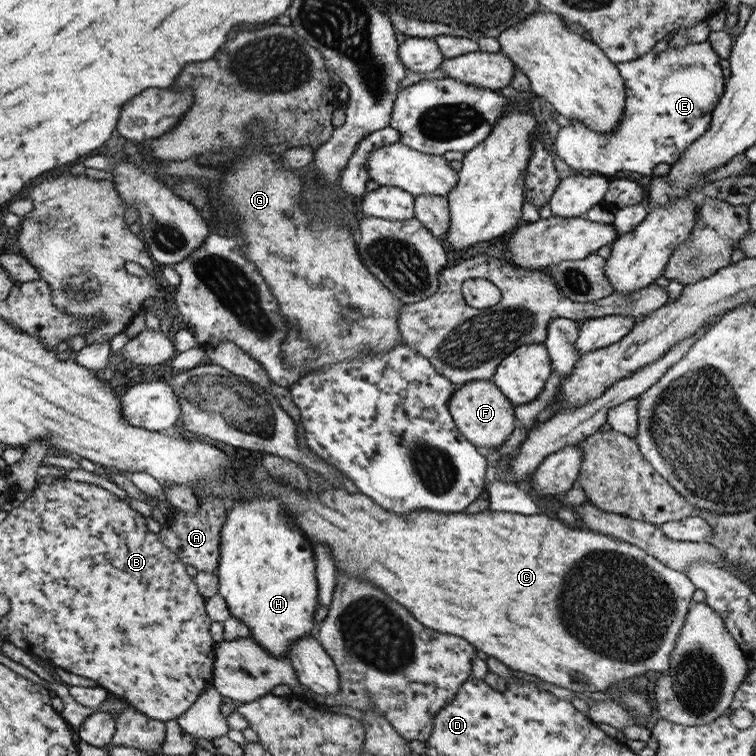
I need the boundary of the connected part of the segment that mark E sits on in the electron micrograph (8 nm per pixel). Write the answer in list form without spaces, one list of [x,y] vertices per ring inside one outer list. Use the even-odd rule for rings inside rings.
[[[704,41],[683,48],[669,46],[660,54],[652,49],[636,60],[617,64],[626,88],[618,129],[598,133],[572,119],[572,124],[561,127],[555,138],[558,156],[573,171],[588,170],[611,178],[622,171],[650,177],[658,164],[674,164],[712,124],[714,108],[726,86],[719,63],[710,41]]]

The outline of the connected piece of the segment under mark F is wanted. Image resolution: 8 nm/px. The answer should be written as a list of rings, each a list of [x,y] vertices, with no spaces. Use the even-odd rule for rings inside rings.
[[[490,379],[472,380],[458,386],[450,399],[449,409],[462,436],[485,453],[502,447],[518,427],[513,404]]]

